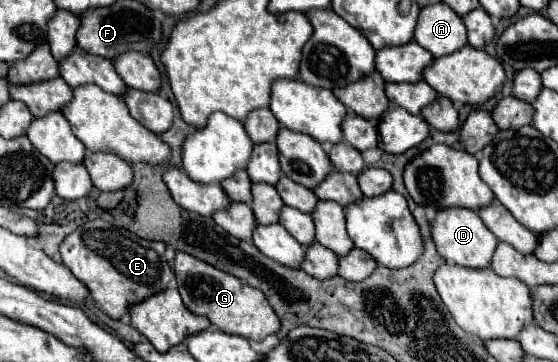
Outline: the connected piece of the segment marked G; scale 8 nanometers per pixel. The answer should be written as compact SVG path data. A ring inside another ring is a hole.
M183 251L175 255L173 273L177 277L177 289L187 309L197 315L205 315L211 321L211 325L215 325L219 331L225 331L229 335L241 335L245 339L263 341L267 335L279 329L279 319L267 303L265 295L259 289L239 281L237 277L219 271L213 265L207 265L205 261L199 261L197 257L191 257Z

